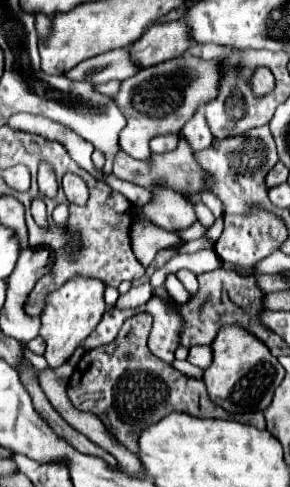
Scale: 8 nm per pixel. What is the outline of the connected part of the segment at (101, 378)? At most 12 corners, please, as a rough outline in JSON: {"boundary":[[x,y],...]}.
{"boundary":[[152,316],[124,322],[88,350],[68,382],[98,416],[134,454],[136,436],[172,412],[228,414],[202,380],[146,346]]}

